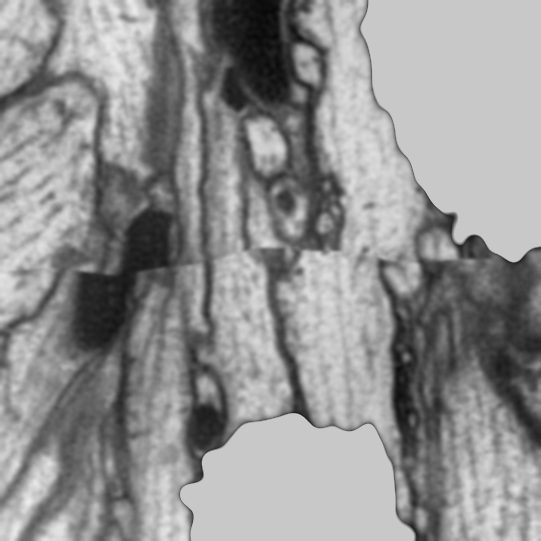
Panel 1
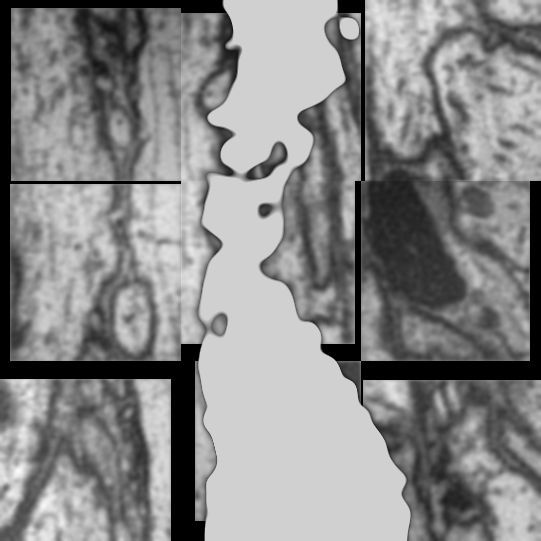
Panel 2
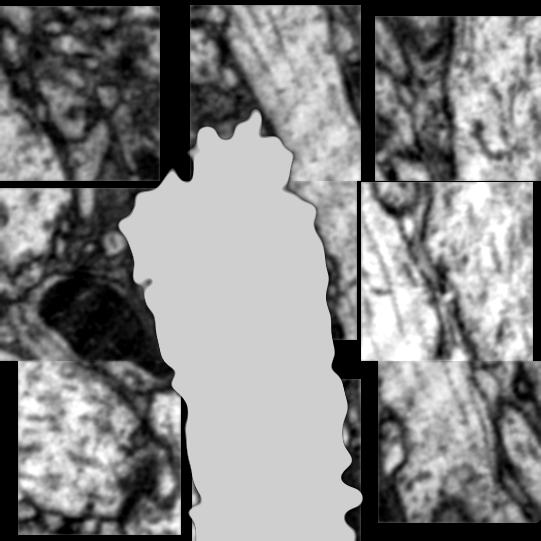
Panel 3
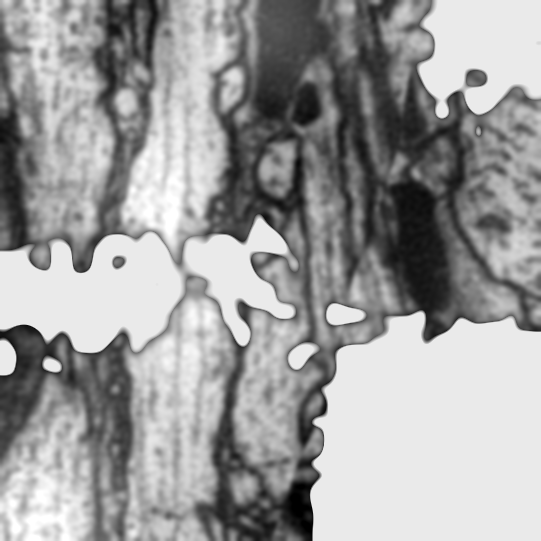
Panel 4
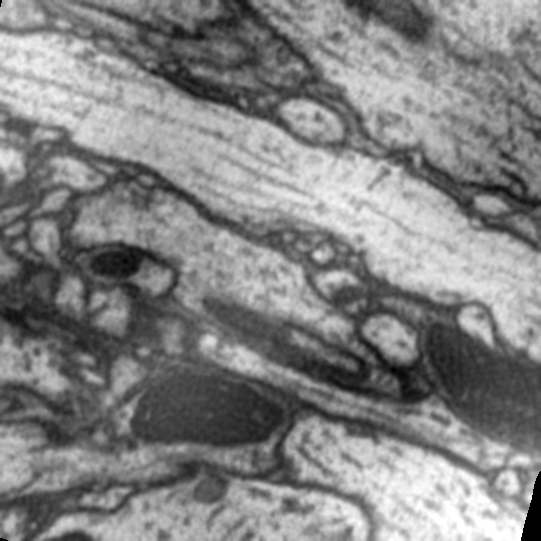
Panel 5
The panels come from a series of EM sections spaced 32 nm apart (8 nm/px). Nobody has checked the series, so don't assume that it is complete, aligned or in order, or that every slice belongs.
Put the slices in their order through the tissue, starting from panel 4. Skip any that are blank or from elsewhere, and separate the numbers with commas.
4, 1, 2, 5, 3

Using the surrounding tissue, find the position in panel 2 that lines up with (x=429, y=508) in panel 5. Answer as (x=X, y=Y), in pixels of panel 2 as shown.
(x=402, y=1)

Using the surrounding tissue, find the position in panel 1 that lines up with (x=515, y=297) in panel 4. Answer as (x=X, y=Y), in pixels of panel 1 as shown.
(x=15, y=336)

